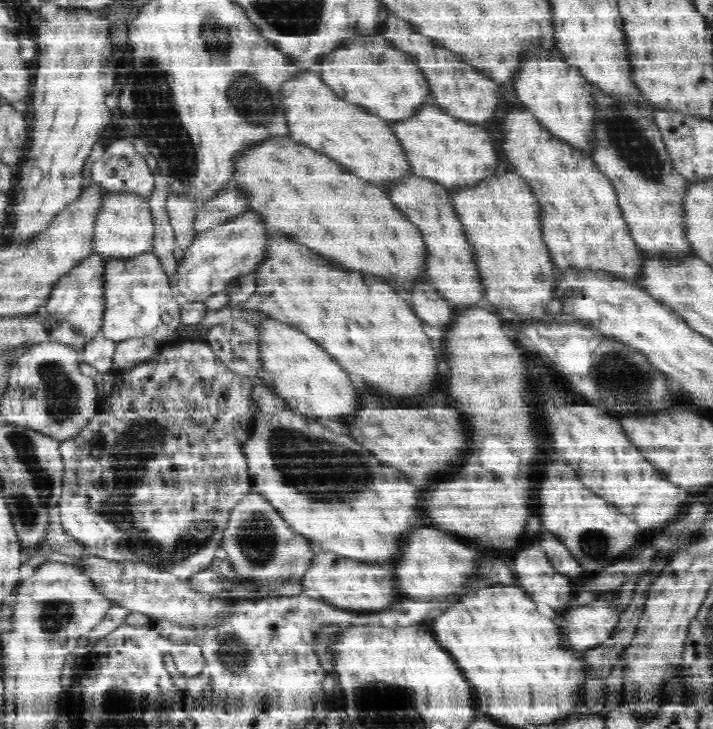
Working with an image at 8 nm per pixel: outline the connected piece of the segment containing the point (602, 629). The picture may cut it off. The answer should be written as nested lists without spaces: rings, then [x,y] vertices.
[[[610,594],[610,598],[598,598],[568,612],[566,632],[572,636],[572,644],[583,652],[606,643],[622,622],[625,611],[626,607],[622,607],[615,594]]]

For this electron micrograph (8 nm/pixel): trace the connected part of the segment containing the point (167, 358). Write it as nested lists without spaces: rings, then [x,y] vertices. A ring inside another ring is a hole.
[[[202,339],[187,340],[178,346],[169,346],[148,361],[144,361],[129,369],[116,373],[116,386],[114,394],[109,401],[112,404],[110,413],[98,412],[94,418],[88,422],[82,432],[74,438],[62,441],[64,448],[64,462],[68,464],[66,476],[64,476],[64,496],[60,502],[60,514],[64,528],[78,538],[78,542],[86,544],[90,554],[98,554],[108,560],[118,560],[118,562],[146,562],[158,568],[170,568],[174,574],[178,574],[182,580],[194,576],[196,572],[204,570],[218,552],[218,546],[224,538],[224,532],[228,528],[230,512],[232,508],[244,498],[244,494],[250,492],[252,488],[250,478],[250,468],[248,468],[248,456],[244,452],[244,444],[250,438],[249,431],[254,426],[253,416],[250,414],[249,392],[251,389],[251,378],[234,372],[224,360],[216,356],[214,349],[208,342]],[[166,542],[174,542],[176,546],[166,546]]]

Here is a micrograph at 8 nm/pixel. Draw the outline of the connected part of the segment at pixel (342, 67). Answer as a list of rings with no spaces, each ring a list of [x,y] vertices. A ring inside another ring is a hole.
[[[356,40],[348,48],[330,52],[320,60],[322,80],[336,92],[340,98],[362,106],[362,109],[378,114],[388,122],[404,122],[414,118],[426,104],[434,102],[432,88],[426,74],[412,62],[408,54],[394,50],[388,42],[376,40]]]

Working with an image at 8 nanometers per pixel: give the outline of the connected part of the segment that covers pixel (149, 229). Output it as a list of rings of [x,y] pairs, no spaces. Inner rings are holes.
[[[136,192],[112,193],[104,198],[102,212],[98,216],[96,253],[117,258],[133,257],[153,250],[156,235],[154,213],[150,207],[150,199]]]

